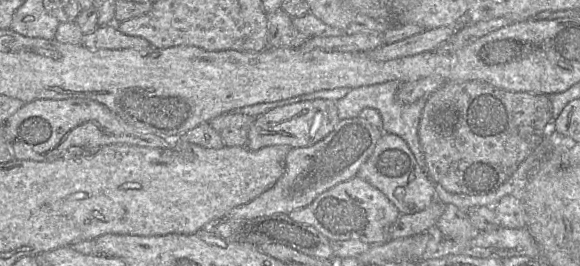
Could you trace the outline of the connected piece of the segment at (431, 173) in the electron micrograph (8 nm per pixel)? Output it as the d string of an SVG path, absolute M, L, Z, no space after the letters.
M479 80L445 83L429 96L420 118L418 135L425 156L426 174L433 182L440 184L451 193L484 195L495 191L515 173L520 164L543 142L552 120L552 104L548 95L506 91Z

